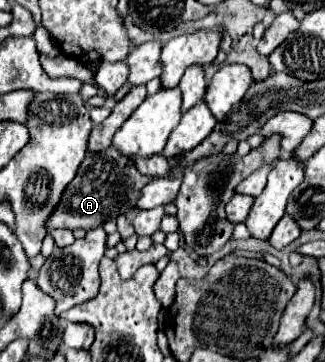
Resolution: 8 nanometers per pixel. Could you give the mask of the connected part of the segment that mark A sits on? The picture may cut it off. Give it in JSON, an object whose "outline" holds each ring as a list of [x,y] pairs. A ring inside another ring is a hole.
{"outline":[[[109,147],[107,151],[99,151],[99,153],[87,151],[75,179],[67,185],[67,191],[63,191],[63,199],[59,201],[59,207],[55,207],[55,211],[49,215],[47,231],[59,227],[93,229],[93,227],[101,227],[109,219],[115,221],[115,217],[125,215],[135,207],[139,199],[139,191],[153,179],[155,177],[143,175],[135,167],[135,161],[123,159],[123,155],[115,151],[115,147]]]}

